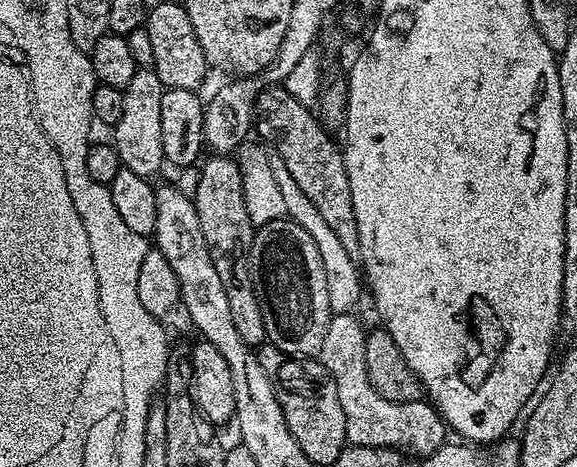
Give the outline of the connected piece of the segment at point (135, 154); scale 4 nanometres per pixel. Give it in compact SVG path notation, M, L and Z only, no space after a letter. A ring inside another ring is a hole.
M152 67L138 68L135 75L131 75L131 83L123 90L123 115L119 123L112 126L111 144L117 150L124 168L135 171L135 175L156 178L161 165L166 164L163 155L163 95L165 86L161 84L159 75Z

